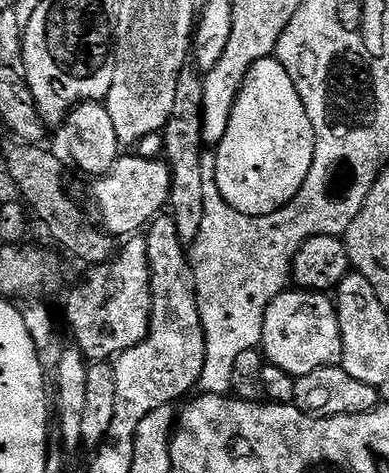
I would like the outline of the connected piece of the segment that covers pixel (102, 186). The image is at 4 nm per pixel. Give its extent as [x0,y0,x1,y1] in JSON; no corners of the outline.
[92,156,172,239]

